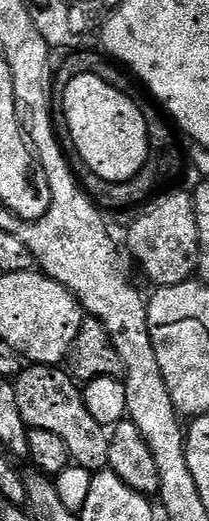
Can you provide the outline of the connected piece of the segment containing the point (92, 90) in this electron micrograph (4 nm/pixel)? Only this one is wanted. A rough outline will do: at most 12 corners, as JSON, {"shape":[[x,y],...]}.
{"shape":[[79,74],[64,91],[72,149],[118,184],[150,156],[127,92]]}

